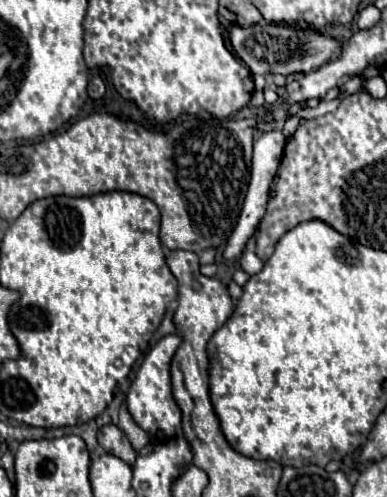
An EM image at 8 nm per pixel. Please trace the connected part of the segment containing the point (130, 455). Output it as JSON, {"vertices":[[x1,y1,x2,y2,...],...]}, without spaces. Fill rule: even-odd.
{"vertices":[[105,425,105,427,101,427,99,433,97,433,97,441,99,441,99,445,107,453,121,457,129,465,133,465,133,461,137,459,137,451,131,447,129,439,125,437,125,433,117,425]]}

